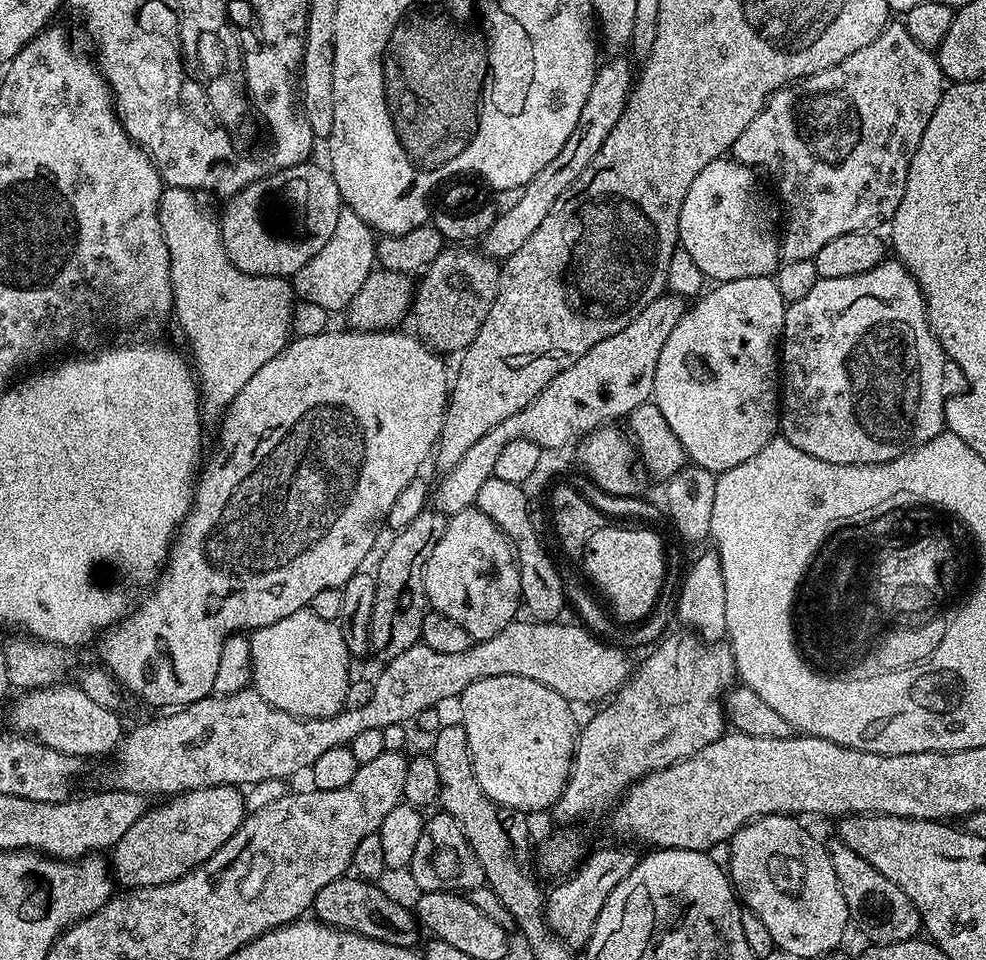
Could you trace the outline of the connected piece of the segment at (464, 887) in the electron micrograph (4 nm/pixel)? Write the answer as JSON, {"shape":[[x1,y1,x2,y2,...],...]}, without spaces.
{"shape":[[437,811,437,816,428,816,418,838,418,847,410,865,412,880,420,892,471,893,472,889,485,883,484,871,466,838,466,834,450,813]]}

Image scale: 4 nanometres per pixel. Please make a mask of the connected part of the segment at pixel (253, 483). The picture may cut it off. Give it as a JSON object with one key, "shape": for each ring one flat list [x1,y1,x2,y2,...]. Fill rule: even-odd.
{"shape":[[325,330,318,334,289,339,288,345,278,354,274,354,274,358,270,358,270,362,266,362,262,370,257,370,254,378,246,382,246,386,242,386,240,393,233,398,232,405,224,411,219,425,220,441,217,442,212,457,209,460,207,457,199,469,192,494,192,508,176,533,172,547,168,549,168,559,154,587,147,593,148,597,145,595,119,624,112,625,98,640,100,656,104,659,101,660,103,667,112,673,129,697,137,696,148,704,183,706,213,695,219,655,222,654,223,644,228,637,233,634,248,634,262,626,270,626,281,618,309,607,318,590,343,588,344,583,355,572,365,567,364,559,371,554,372,547,380,536,380,528,382,532,385,527,390,506,394,506,394,498,398,498,406,482,421,475,420,467,427,456,429,459,436,439,440,437,444,412,448,409,450,368,444,365,445,357,433,352,411,331,332,331]]}

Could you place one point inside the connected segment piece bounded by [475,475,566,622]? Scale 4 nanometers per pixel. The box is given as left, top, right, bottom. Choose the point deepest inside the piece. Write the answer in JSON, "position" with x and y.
{"position":[505,503]}

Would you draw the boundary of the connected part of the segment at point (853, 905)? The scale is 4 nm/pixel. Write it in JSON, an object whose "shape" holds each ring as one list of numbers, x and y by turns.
{"shape":[[838,838,827,841,826,847,834,866,834,874,840,883,842,898,846,898,851,923,860,927,861,934,868,942,893,944,914,940,921,935,920,915,914,902,910,902,910,898,906,898,906,894,902,894,902,890,898,890,898,886,894,886,886,874,874,870,870,862,858,858,858,854,854,854,854,850,850,850,850,846]]}

